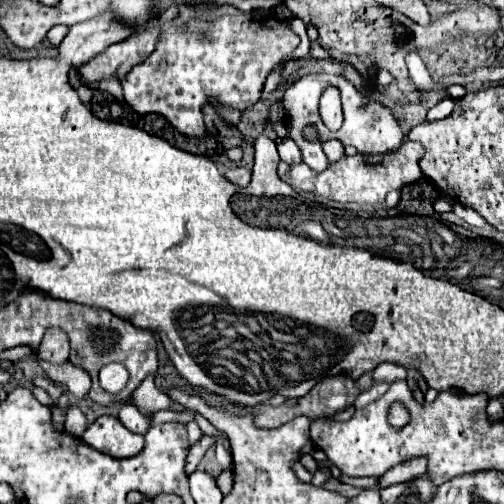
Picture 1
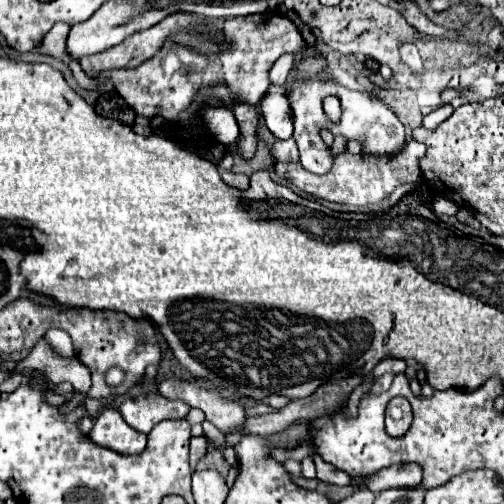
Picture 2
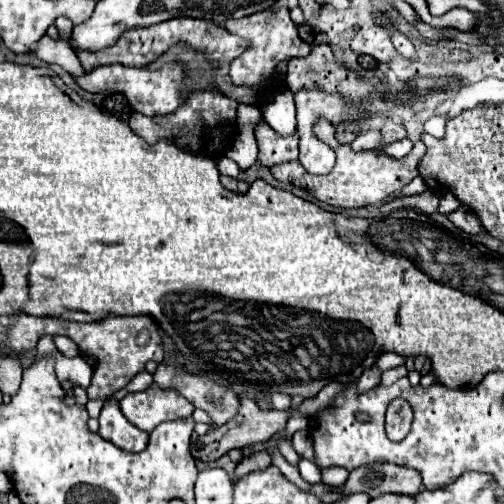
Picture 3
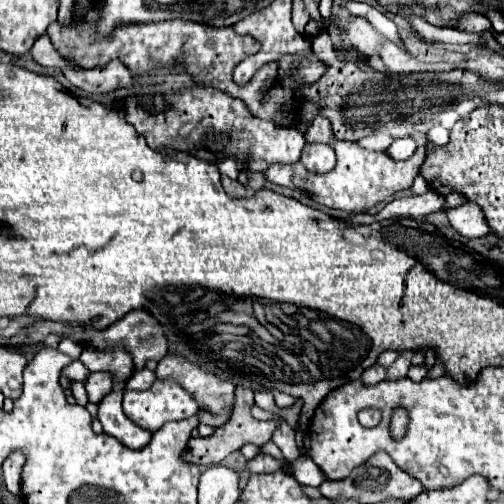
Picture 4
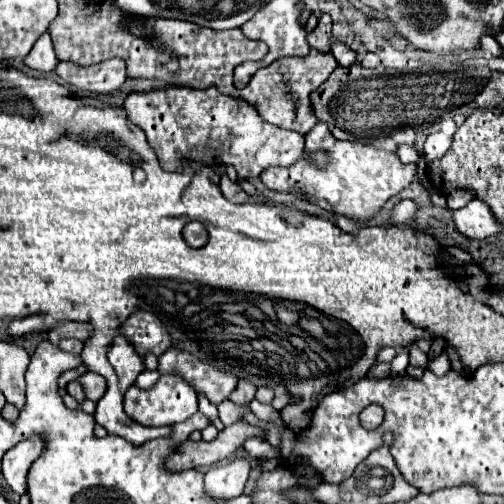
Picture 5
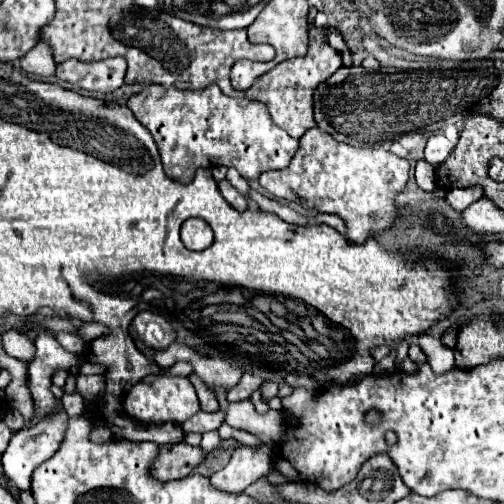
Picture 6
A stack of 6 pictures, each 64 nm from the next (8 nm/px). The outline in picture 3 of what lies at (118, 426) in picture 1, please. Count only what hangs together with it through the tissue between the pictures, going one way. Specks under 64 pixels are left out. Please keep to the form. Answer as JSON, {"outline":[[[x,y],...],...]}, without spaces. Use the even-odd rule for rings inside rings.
{"outline":[[[110,398],[104,402],[102,412],[100,412],[100,436],[114,442],[118,448],[128,450],[128,452],[140,452],[148,444],[148,434],[144,430],[136,428],[126,420],[126,416],[120,410],[120,402]]]}

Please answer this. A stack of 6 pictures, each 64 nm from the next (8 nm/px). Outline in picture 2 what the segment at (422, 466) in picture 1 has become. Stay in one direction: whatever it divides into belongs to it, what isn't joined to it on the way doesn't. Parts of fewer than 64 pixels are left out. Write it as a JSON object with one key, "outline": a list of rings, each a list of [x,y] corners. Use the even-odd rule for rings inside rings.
{"outline":[[[418,464],[408,466],[388,466],[368,476],[352,476],[352,486],[368,488],[380,494],[390,488],[418,488],[422,484],[422,468]]]}

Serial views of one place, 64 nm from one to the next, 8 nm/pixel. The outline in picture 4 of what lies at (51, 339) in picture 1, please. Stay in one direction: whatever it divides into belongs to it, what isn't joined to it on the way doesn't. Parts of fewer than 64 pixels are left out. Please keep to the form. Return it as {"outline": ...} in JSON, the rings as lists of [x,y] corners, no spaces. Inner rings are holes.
{"outline":[[[64,338],[64,340],[60,342],[58,350],[64,352],[64,354],[68,354],[68,356],[72,356],[72,358],[78,358],[80,352],[82,352],[82,344],[76,342],[76,340],[72,340],[72,338]]]}

